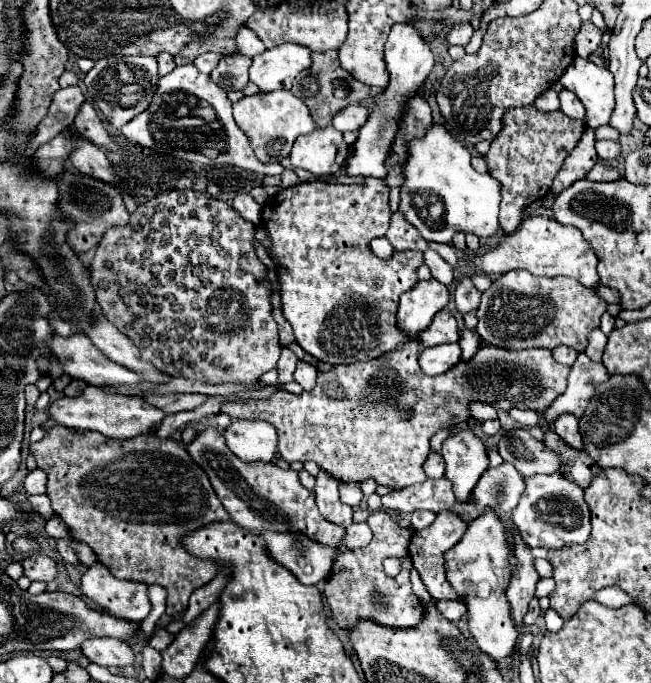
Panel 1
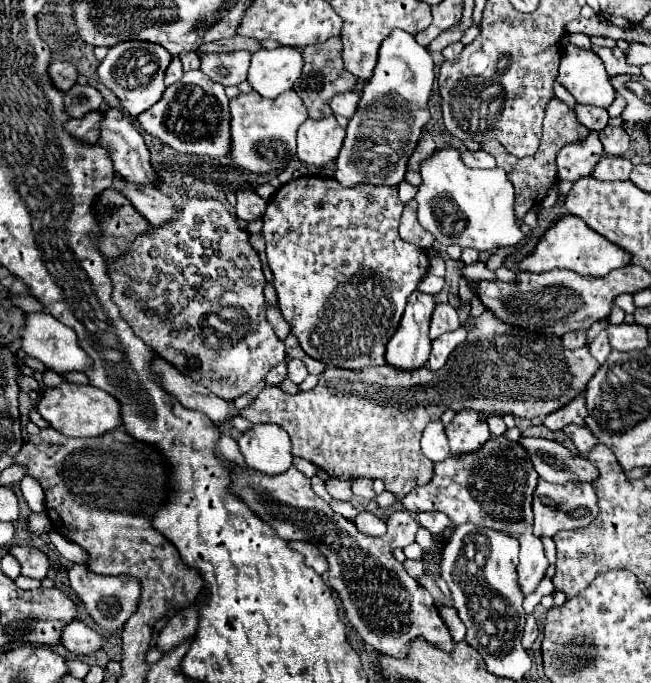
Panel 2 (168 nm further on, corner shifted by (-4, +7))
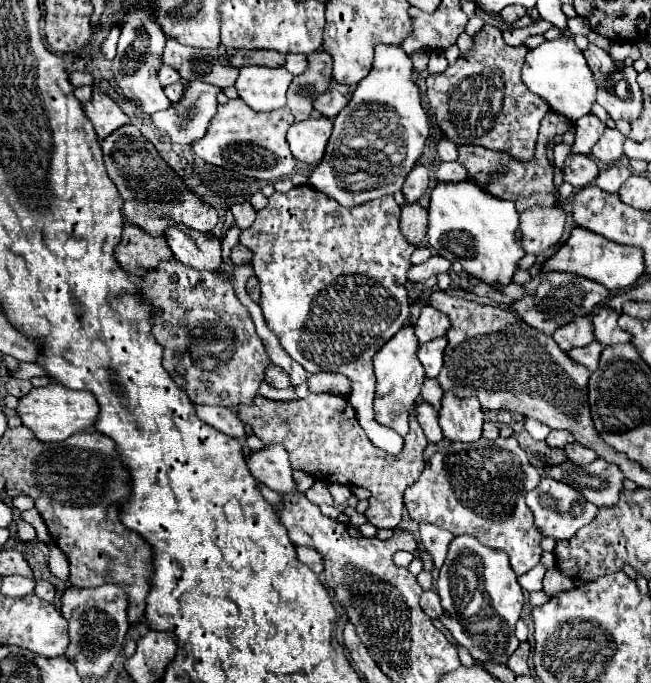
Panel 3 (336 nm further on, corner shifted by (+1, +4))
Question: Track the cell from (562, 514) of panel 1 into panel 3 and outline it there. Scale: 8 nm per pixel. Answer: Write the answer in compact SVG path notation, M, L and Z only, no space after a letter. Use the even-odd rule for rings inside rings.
M542 477L540 485L528 491L526 505L534 513L534 525L544 533L544 537L552 537L552 539L570 539L580 527L588 525L594 519L598 509L596 505L586 501L584 495L580 495L580 491L550 477Z

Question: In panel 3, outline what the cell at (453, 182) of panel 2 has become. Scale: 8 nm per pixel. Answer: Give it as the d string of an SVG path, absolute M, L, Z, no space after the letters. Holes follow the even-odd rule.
M474 181L436 183L430 193L426 233L430 247L448 261L458 259L468 273L480 277L486 285L510 283L516 261L524 255L522 247L514 241L516 229L518 211L514 203L490 195Z

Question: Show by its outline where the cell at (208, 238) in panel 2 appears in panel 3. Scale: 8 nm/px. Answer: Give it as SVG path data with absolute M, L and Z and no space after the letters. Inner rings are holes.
M178 259L164 261L156 269L148 269L142 277L136 277L134 283L142 301L152 305L152 333L164 349L162 365L176 385L188 393L192 403L230 407L250 403L256 397L258 387L266 377L266 367L272 361L262 345L262 339L256 335L256 327L248 309L240 303L234 291L232 265L228 261L222 261L218 271L198 271Z

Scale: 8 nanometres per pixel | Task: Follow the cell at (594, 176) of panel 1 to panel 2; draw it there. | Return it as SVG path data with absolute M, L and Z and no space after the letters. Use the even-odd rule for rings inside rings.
M603 156L599 164L593 170L593 178L613 182L613 180L629 180L629 174L633 170L633 164L627 158L615 158L615 156Z

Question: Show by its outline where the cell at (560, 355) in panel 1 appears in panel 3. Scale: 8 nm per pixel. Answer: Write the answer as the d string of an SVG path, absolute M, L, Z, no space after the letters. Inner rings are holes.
M588 317L584 319L576 319L572 323L568 323L568 327L560 327L560 331L556 331L552 335L552 339L558 343L560 349L570 351L574 347L584 347L588 343L594 341L594 333L592 333L592 323Z

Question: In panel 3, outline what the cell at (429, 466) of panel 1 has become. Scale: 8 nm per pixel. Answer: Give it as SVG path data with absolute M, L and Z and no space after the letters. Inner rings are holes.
M422 401L416 407L416 411L418 411L418 423L420 423L420 427L422 427L428 443L438 443L442 439L442 429L438 425L438 413L426 401Z

